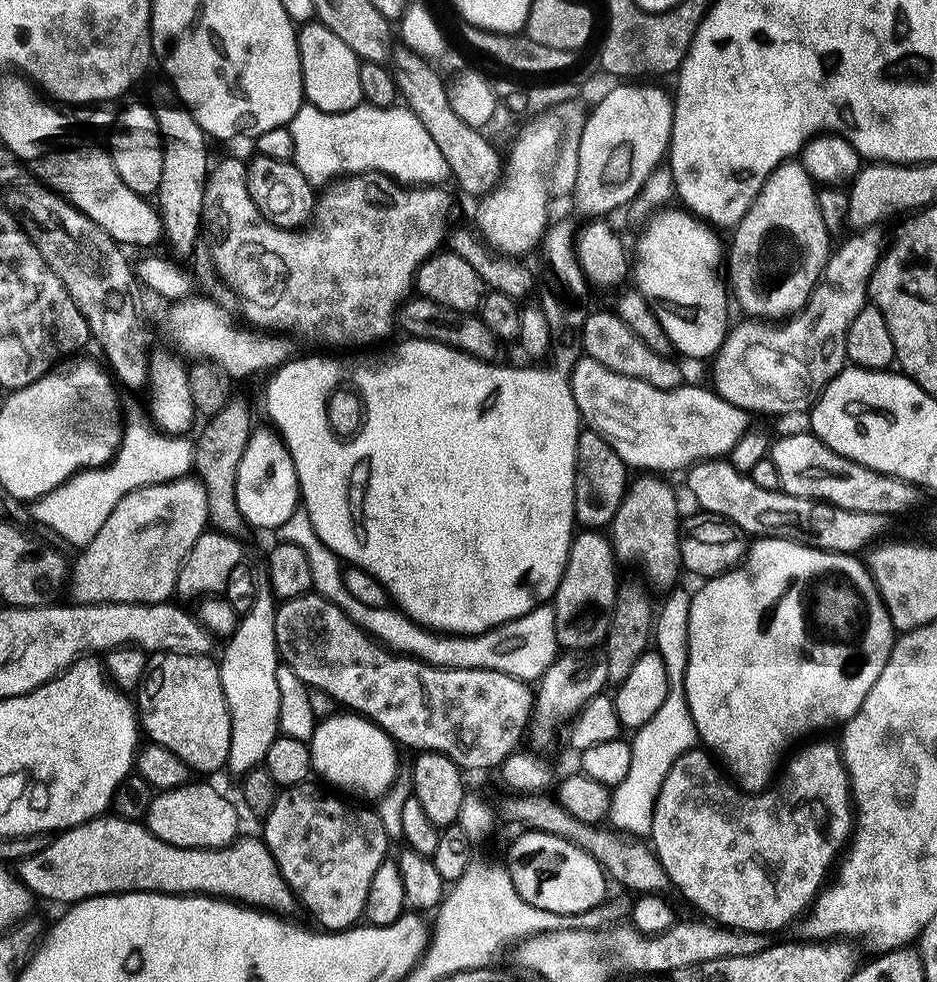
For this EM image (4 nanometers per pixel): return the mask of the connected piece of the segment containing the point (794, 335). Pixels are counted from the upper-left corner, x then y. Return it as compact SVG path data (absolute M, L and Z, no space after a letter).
M873 226L871 228L863 229L853 240L848 240L844 245L837 247L833 251L832 259L829 260L828 266L824 271L824 279L821 280L818 287L812 291L812 297L806 307L783 323L780 322L765 322L762 320L753 320L751 318L745 319L745 324L740 324L731 329L728 337L725 338L723 346L720 348L720 353L714 358L714 365L716 364L716 384L714 383L714 390L726 402L730 402L735 408L741 408L743 412L755 414L761 412L764 416L792 416L795 412L804 412L804 414L811 413L812 409L816 406L816 401L819 400L821 394L825 392L830 386L830 382L834 382L840 377L841 372L849 367L848 351L846 350L846 342L850 334L850 326L854 326L854 318L858 318L858 314L862 314L862 310L869 307L870 304L870 285L872 276L876 273L876 268L880 265L880 261L884 259L886 251L886 240L884 244L884 236L880 233L879 227Z

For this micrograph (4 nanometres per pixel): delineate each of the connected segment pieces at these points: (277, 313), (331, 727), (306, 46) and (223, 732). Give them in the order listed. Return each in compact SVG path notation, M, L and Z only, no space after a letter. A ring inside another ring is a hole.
M376 172L364 175L351 175L333 183L331 187L319 197L319 207L315 219L307 230L288 231L276 228L260 212L254 204L254 199L248 200L204 200L204 218L206 232L212 235L212 260L220 271L220 276L236 291L238 299L244 303L244 312L248 315L247 323L253 329L263 330L268 334L293 334L297 332L308 340L321 340L324 344L337 344L340 348L364 348L367 344L376 344L379 340L388 340L392 331L398 328L398 317L402 306L413 299L414 289L417 287L417 276L420 268L445 247L446 237L449 235L448 219L452 216L452 200L444 193L440 186L412 186L404 187L391 178Z
M340 714L344 716L329 715L327 718L321 719L316 726L316 733L310 745L312 752L312 771L318 777L321 776L325 780L325 785L331 786L333 789L339 790L341 793L353 792L356 796L361 796L361 801L379 802L391 792L394 785L398 782L396 776L400 772L400 756L398 745L391 736L387 736L382 729L364 716L355 714Z
M319 22L303 25L299 29L298 37L305 101L332 115L342 115L363 105L365 101L359 74L362 61L356 57L354 50L350 50L350 46L346 46L346 42L342 42L342 38L334 34L334 30Z
M161 652L148 661L144 680L140 683L138 697L138 720L147 739L158 746L166 746L170 754L178 754L193 773L224 772L228 767L232 745L232 715L222 686L219 663L211 655L183 656L173 652Z

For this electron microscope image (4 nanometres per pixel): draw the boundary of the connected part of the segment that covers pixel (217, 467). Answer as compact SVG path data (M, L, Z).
M238 396L228 404L222 414L213 417L207 424L208 428L196 442L194 470L207 490L209 523L215 531L239 537L247 529L247 524L238 510L237 474L254 431L252 414L247 402Z

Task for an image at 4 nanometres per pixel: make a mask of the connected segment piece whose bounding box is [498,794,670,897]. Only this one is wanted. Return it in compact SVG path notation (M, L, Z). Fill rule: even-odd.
M546 794L513 795L508 798L512 800L502 801L500 808L498 804L499 819L501 821L504 819L508 824L521 824L521 829L524 830L554 834L558 838L586 850L586 854L593 856L615 883L617 880L622 887L629 888L630 891L636 892L635 894L639 894L641 897L664 894L667 893L666 890L669 891L670 885L666 870L661 866L655 851L647 843L625 836L615 830L609 830L604 826L578 822L578 818L566 814L559 799L552 798L550 800L549 798L550 796Z

